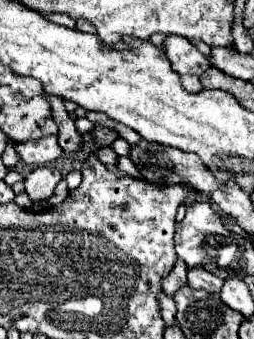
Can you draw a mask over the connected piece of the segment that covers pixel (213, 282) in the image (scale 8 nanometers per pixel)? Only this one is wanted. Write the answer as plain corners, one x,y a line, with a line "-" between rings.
196,266
196,268
188,270
188,286
210,290
210,292
220,292
222,280
218,276
214,276
214,274
202,270
200,266

